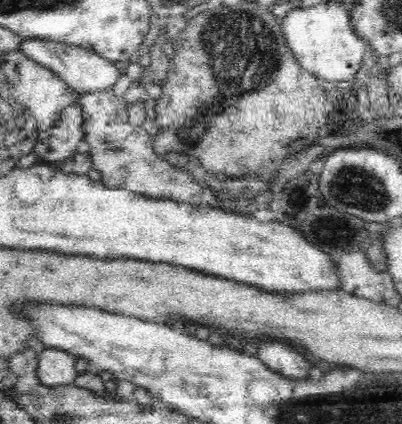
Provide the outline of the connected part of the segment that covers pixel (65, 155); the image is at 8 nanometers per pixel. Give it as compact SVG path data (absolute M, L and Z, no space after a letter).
M74 103L60 113L57 125L47 131L39 131L39 139L35 143L33 153L44 163L68 161L82 149L83 141L82 111L80 106Z

